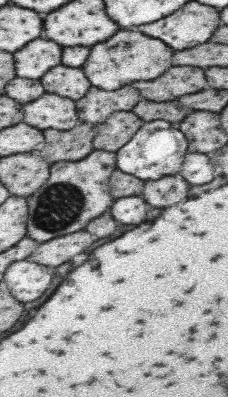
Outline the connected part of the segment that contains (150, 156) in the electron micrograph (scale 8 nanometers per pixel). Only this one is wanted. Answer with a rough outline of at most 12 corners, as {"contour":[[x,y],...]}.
{"contour":[[166,121],[144,122],[116,153],[138,179],[180,171],[186,137]]}

